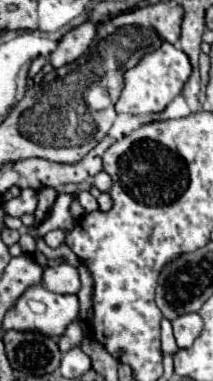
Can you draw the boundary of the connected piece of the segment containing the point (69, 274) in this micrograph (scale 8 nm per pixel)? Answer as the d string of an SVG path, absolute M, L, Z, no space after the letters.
M60 264L54 268L48 266L42 274L42 284L44 284L44 288L48 288L50 292L56 292L56 294L78 294L78 290L80 290L78 270L70 264Z

